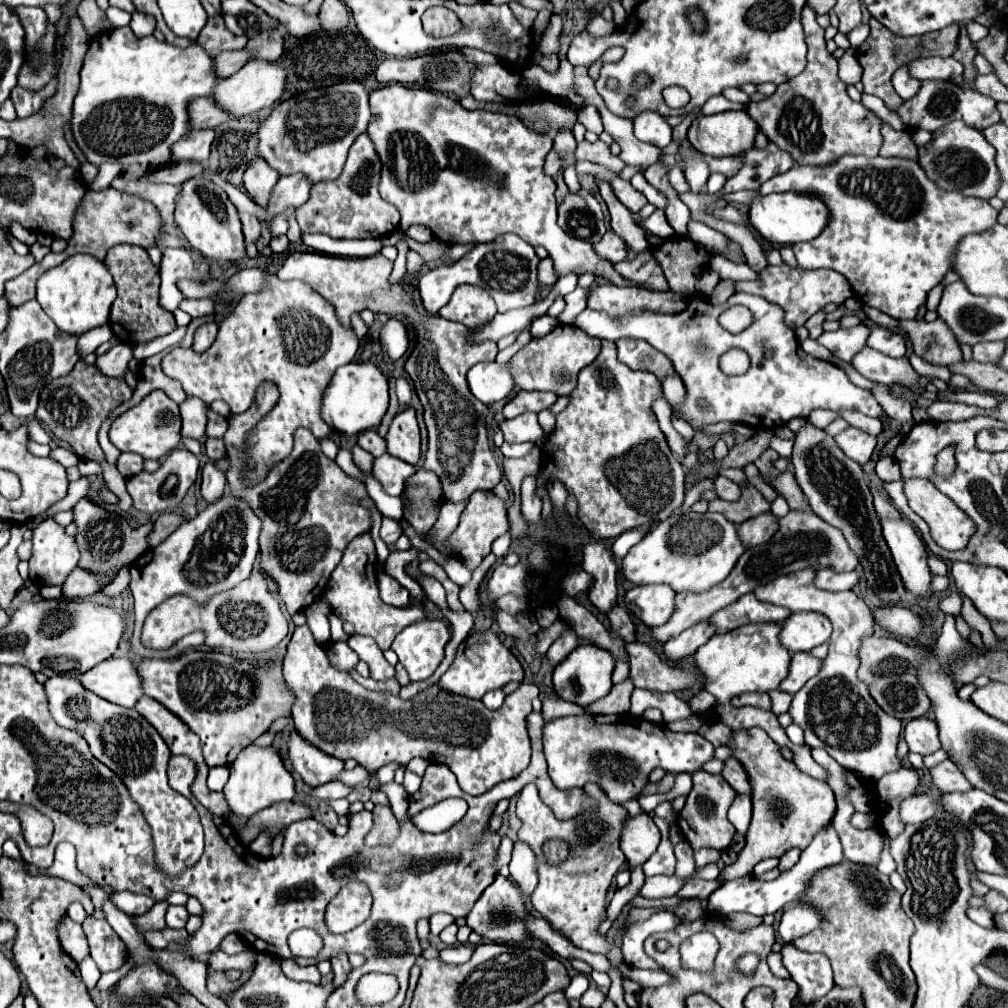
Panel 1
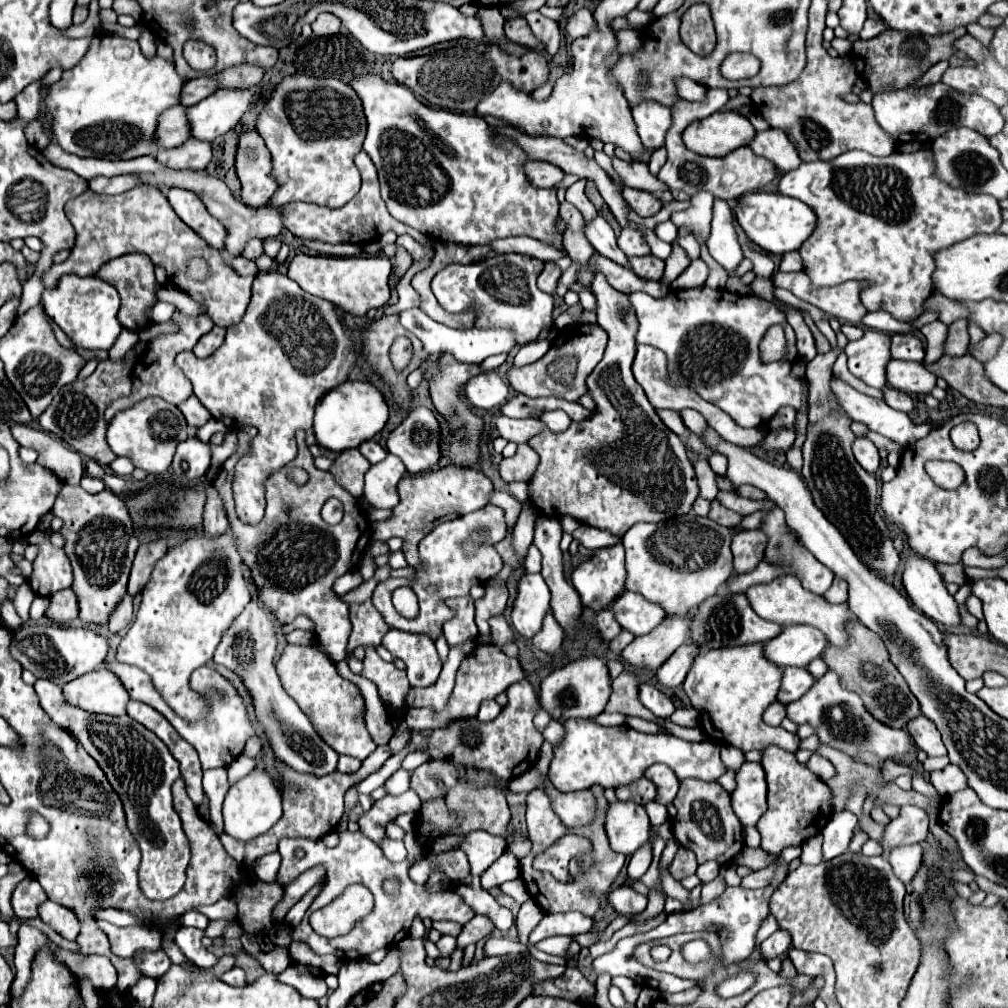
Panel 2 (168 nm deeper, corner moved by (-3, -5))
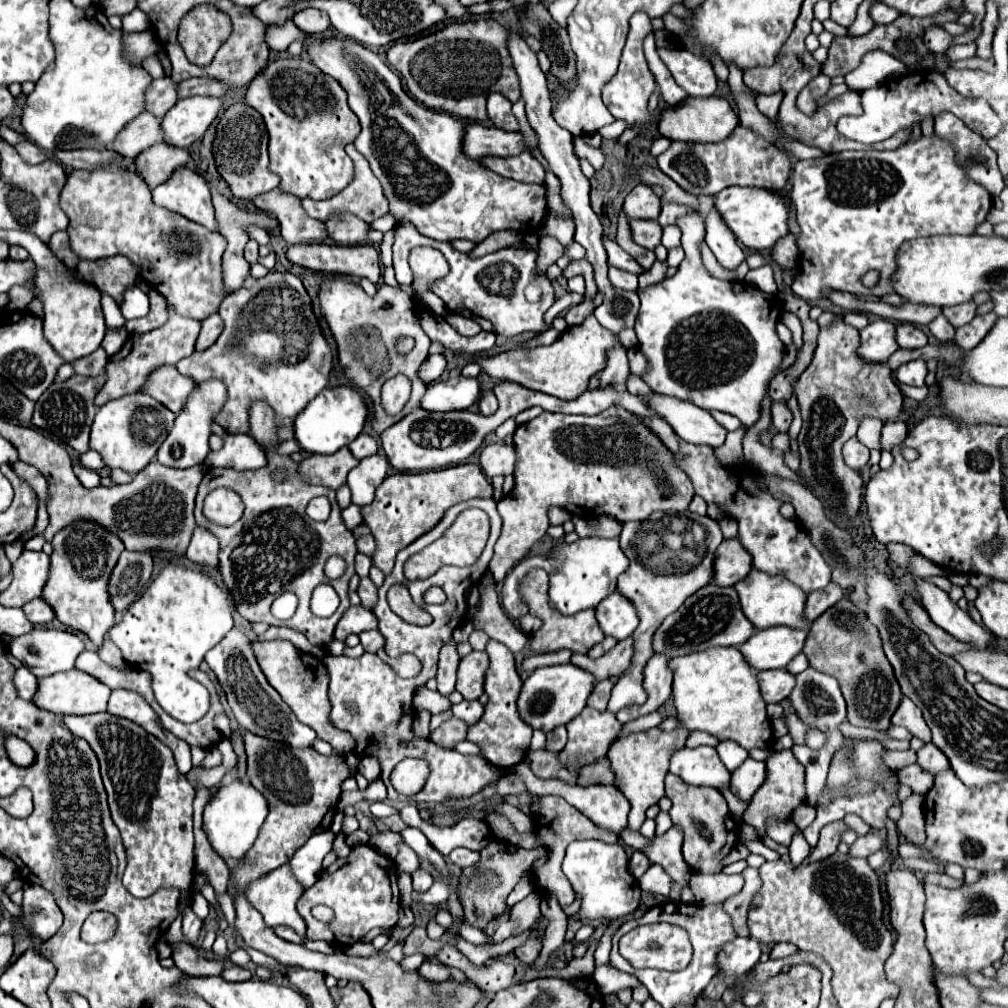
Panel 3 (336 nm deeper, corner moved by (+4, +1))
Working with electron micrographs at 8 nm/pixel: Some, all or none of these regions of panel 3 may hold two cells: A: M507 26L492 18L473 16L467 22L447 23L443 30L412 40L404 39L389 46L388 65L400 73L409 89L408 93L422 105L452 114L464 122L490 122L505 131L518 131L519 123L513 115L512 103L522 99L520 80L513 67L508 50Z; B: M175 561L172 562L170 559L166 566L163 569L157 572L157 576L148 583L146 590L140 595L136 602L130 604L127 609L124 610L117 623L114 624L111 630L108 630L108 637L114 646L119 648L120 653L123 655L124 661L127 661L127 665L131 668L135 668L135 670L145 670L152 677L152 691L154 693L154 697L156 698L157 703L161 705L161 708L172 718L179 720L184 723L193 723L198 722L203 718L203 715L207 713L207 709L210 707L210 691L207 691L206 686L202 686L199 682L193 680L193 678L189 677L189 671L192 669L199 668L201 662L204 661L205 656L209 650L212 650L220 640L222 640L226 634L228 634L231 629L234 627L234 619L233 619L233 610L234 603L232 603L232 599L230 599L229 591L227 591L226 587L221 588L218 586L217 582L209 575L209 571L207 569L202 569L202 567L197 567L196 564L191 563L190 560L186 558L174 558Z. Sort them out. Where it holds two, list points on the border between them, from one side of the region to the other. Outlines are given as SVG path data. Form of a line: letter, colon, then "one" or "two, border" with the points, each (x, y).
A: two, border (511, 103), (502, 93), (492, 92), (486, 98), (485, 103), (489, 121)
B: one

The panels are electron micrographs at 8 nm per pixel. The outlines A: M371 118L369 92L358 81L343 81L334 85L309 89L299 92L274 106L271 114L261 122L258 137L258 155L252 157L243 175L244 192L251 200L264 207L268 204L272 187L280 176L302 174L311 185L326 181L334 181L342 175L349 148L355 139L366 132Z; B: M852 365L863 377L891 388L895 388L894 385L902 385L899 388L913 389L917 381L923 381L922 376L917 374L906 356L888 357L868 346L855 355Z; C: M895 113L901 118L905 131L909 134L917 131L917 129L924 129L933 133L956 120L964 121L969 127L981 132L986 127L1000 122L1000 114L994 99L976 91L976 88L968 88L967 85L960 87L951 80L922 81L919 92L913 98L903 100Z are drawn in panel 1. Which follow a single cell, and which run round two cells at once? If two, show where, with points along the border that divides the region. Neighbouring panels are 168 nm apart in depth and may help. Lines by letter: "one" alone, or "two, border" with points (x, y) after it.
A: two, border (258, 154), (278, 172), (279, 176)
B: one
C: one

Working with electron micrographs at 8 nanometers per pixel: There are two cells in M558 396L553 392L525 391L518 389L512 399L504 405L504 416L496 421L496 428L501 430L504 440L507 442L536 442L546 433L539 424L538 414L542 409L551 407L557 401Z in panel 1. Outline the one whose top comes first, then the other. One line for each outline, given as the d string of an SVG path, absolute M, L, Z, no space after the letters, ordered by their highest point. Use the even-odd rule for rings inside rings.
M518 389L515 396L504 405L503 417L509 419L528 412L539 414L542 409L551 407L557 398L558 396L553 392Z
M523 413L509 419L502 417L496 423L496 428L503 432L507 442L536 442L546 435L539 424L537 413Z

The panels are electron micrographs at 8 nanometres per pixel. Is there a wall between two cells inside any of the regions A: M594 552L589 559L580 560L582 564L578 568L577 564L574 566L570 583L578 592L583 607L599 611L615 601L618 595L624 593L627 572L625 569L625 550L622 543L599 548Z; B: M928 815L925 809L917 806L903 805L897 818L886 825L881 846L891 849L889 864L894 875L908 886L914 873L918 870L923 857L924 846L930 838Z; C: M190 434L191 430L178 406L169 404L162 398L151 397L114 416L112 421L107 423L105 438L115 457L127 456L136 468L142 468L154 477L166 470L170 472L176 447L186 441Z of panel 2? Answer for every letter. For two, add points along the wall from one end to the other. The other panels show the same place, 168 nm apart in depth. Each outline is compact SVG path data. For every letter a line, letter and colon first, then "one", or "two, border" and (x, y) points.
A: one
B: two, border (919, 843), (901, 844), (891, 849)
C: one

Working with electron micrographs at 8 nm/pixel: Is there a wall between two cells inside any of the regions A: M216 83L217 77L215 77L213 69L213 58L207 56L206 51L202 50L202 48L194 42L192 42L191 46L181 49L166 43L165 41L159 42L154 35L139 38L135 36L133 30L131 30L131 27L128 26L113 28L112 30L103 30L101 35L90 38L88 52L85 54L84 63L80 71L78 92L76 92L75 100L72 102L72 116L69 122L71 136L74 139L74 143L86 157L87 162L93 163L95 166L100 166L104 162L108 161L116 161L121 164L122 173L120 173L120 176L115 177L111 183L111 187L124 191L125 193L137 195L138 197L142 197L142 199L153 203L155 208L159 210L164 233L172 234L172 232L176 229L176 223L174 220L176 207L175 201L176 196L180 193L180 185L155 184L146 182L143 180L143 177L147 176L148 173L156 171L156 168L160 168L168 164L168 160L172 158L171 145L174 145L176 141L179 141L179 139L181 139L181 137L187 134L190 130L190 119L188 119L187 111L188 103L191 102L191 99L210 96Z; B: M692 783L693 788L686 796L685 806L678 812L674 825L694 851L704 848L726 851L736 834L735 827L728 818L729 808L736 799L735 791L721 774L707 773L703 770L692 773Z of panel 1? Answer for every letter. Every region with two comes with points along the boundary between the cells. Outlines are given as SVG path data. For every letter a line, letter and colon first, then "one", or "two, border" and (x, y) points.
A: one
B: one

